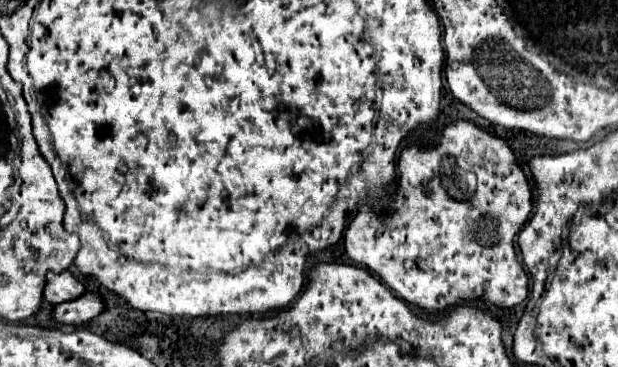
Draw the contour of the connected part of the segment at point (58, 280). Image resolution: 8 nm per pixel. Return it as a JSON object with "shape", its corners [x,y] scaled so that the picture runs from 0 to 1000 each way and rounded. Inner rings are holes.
{"shape":[[[107,736],[100,747],[78,747],[71,817],[81,828],[97,828],[97,823],[120,817],[136,796],[139,796],[139,779]]]}

